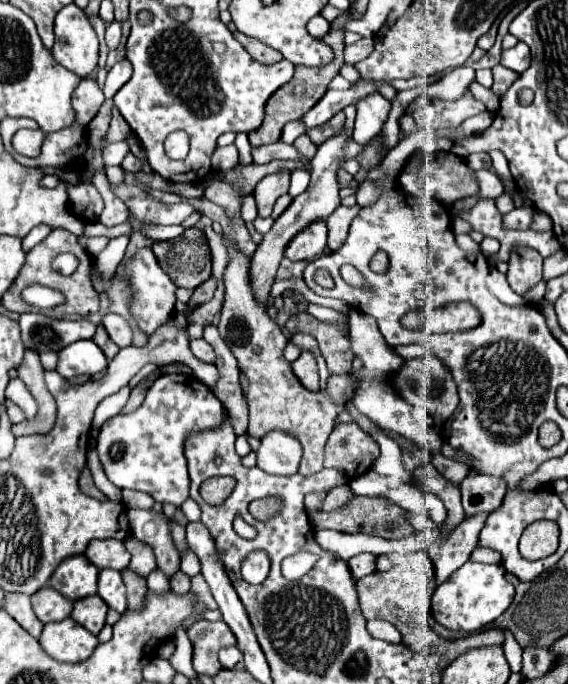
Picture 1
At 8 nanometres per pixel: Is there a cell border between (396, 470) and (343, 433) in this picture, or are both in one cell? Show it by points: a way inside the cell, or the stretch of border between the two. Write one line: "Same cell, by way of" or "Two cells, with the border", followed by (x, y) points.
Two cells, with the border (354, 423), (363, 431), (371, 434), (380, 447), (380, 457), (373, 463), (372, 469)

